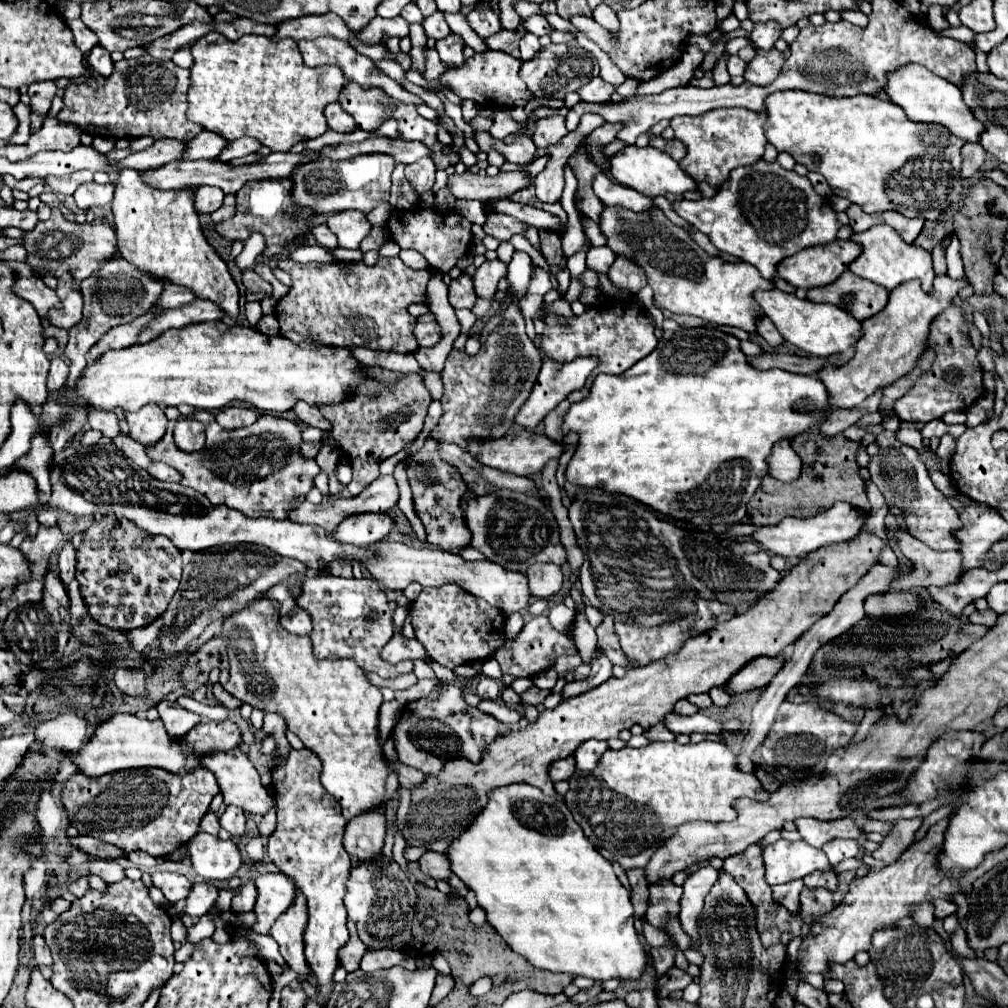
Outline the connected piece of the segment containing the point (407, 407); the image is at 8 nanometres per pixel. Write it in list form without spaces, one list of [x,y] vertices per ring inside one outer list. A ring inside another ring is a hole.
[[[411,373],[405,381],[383,385],[379,397],[355,395],[353,399],[339,403],[337,407],[321,407],[321,413],[333,423],[333,437],[343,451],[349,453],[353,481],[347,485],[351,495],[359,495],[371,481],[379,477],[379,463],[391,455],[407,449],[423,429],[423,419],[431,403],[429,391],[423,385],[423,377]]]

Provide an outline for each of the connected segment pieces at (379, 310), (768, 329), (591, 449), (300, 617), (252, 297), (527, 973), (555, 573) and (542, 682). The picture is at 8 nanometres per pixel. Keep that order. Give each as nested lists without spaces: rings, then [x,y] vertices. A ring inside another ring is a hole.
[[[379,257],[373,267],[365,263],[297,263],[293,259],[281,259],[279,269],[291,275],[291,289],[285,297],[281,297],[275,305],[275,317],[281,325],[281,335],[301,343],[305,339],[315,339],[321,345],[337,345],[337,347],[369,347],[381,351],[395,353],[413,353],[419,349],[417,339],[413,337],[415,317],[409,315],[407,307],[411,303],[423,303],[425,287],[431,277],[431,271],[415,271],[401,263],[399,257],[387,259]]]
[[[767,317],[759,319],[759,323],[757,323],[757,333],[759,333],[759,335],[761,335],[773,349],[777,349],[777,347],[783,345],[783,337],[781,337],[781,333],[775,329],[775,325],[773,325]]]
[[[709,327],[665,331],[657,349],[653,351],[653,355],[647,355],[645,359],[641,359],[641,363],[635,363],[629,371],[625,371],[621,375],[599,373],[591,385],[591,393],[581,401],[571,403],[569,411],[563,417],[561,429],[563,429],[563,435],[567,435],[569,431],[575,431],[579,435],[579,443],[577,443],[573,459],[569,461],[569,465],[565,469],[565,479],[575,487],[591,489],[591,487],[601,485],[605,491],[627,495],[627,497],[651,507],[653,511],[661,513],[667,519],[687,521],[695,529],[705,529],[705,527],[711,527],[717,523],[733,525],[733,523],[739,523],[747,515],[747,503],[749,503],[751,495],[755,493],[755,477],[759,477],[759,479],[765,477],[765,473],[767,473],[765,457],[769,455],[771,447],[783,437],[793,439],[797,433],[803,433],[807,427],[819,425],[825,417],[827,417],[827,391],[815,375],[795,375],[795,373],[787,373],[781,369],[753,371],[753,367],[749,367],[745,355],[739,349],[739,339],[735,339],[733,335],[709,329]]]
[[[295,607],[291,615],[281,617],[281,625],[283,625],[289,633],[309,635],[309,633],[311,633],[311,615],[309,615],[305,609]]]
[[[243,271],[243,285],[247,301],[261,301],[265,297],[271,297],[271,285],[263,281],[255,271]]]
[[[415,883],[415,891],[417,891],[419,907],[437,921],[437,929],[433,933],[425,933],[419,925],[413,927],[415,949],[421,949],[423,955],[439,951],[447,959],[447,963],[449,963],[449,967],[453,971],[453,977],[455,977],[455,987],[453,987],[451,993],[467,993],[467,987],[471,985],[471,979],[489,977],[489,979],[493,979],[493,989],[481,999],[481,1003],[501,1007],[501,1003],[513,991],[531,989],[531,991],[537,991],[537,993],[563,993],[563,989],[575,979],[573,975],[535,969],[533,965],[527,963],[527,959],[513,953],[509,949],[509,945],[489,927],[489,923],[485,923],[485,925],[481,925],[477,929],[467,917],[469,911],[467,911],[467,903],[465,903],[463,897],[459,897],[455,893],[445,895],[441,891],[437,891],[437,889],[429,889],[425,883]],[[461,951],[465,955],[469,955],[467,965],[461,965],[461,961],[459,961]]]
[[[535,563],[527,569],[529,589],[535,599],[549,599],[559,593],[563,585],[563,571],[555,563]]]
[[[551,667],[534,676],[532,681],[540,689],[553,689],[555,683],[557,683],[557,679],[559,679],[559,673],[557,673],[554,667]]]

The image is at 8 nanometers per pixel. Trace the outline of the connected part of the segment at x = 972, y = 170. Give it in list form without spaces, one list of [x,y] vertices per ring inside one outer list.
[[[965,143],[961,147],[961,157],[963,157],[963,163],[961,163],[961,177],[973,177],[979,167],[985,163],[985,149],[979,145],[979,143]]]

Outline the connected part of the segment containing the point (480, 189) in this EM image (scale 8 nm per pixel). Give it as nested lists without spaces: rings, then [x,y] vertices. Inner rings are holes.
[[[469,169],[461,175],[453,173],[447,179],[447,187],[455,199],[477,199],[489,201],[497,197],[511,197],[515,191],[531,185],[531,179],[523,171],[501,171],[495,177],[485,173],[471,173]]]

